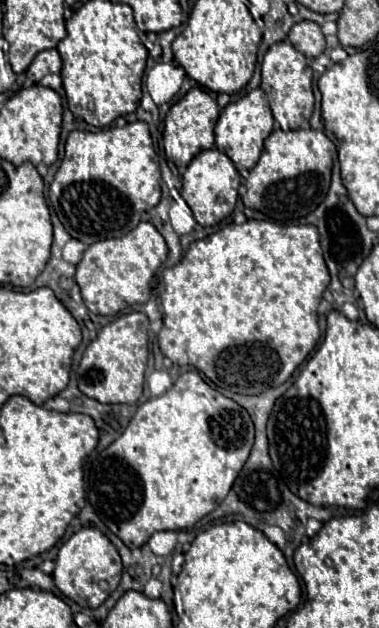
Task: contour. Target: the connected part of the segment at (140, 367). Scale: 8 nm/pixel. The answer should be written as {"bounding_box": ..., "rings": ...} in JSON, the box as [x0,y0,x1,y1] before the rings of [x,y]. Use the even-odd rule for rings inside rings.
{"bounding_box":[77,313,149,404],"rings":[[[127,313],[105,325],[99,335],[87,345],[77,369],[77,387],[91,399],[103,404],[136,404],[143,393],[147,367],[147,331],[149,319],[145,313]]]}

